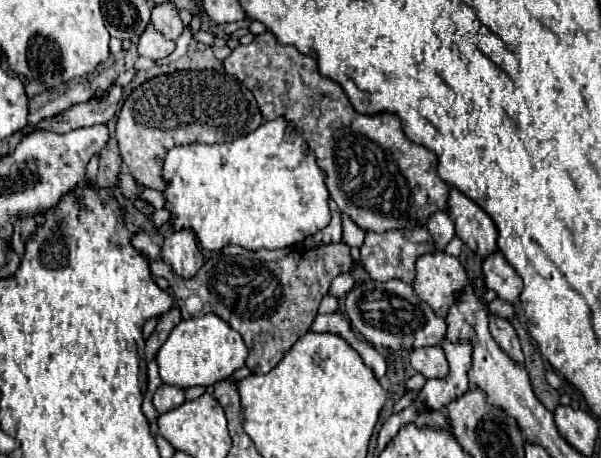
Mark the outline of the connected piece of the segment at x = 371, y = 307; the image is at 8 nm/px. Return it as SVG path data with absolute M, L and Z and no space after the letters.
M361 276L355 288L347 294L345 312L351 320L351 326L373 346L391 348L391 350L411 350L421 346L437 346L445 338L445 318L437 316L429 304L421 302L413 292L413 286L397 278L389 282L373 282L369 276Z

